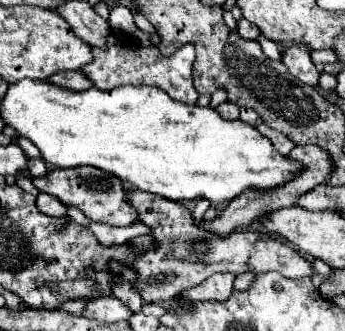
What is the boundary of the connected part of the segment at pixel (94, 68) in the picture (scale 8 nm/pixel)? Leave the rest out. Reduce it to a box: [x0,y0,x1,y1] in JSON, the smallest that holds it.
[84,38,198,104]

